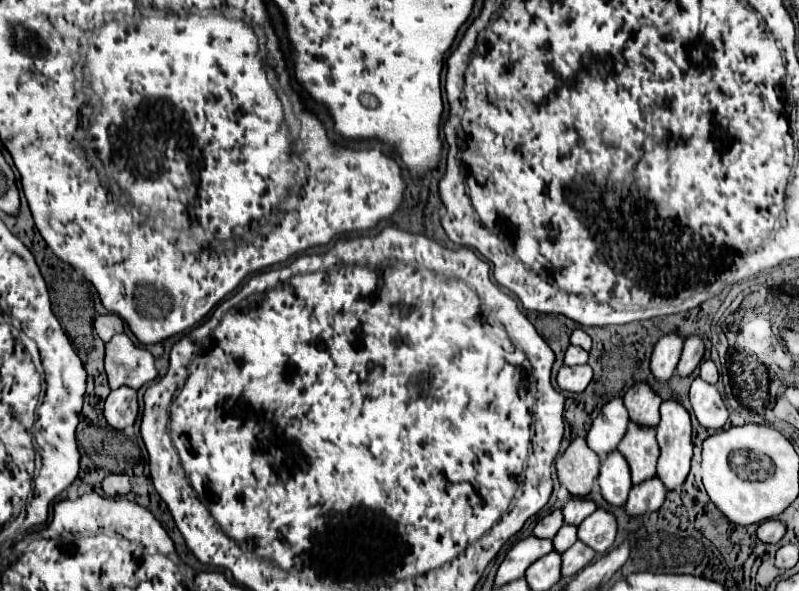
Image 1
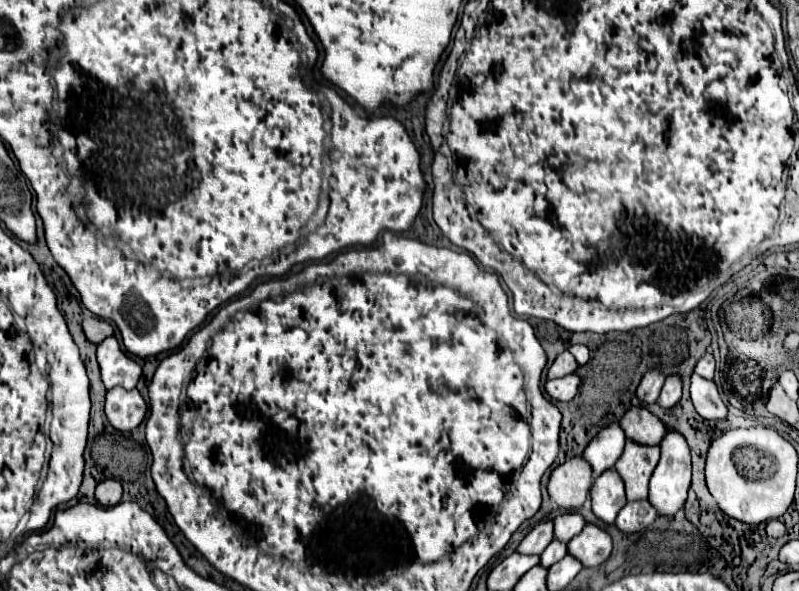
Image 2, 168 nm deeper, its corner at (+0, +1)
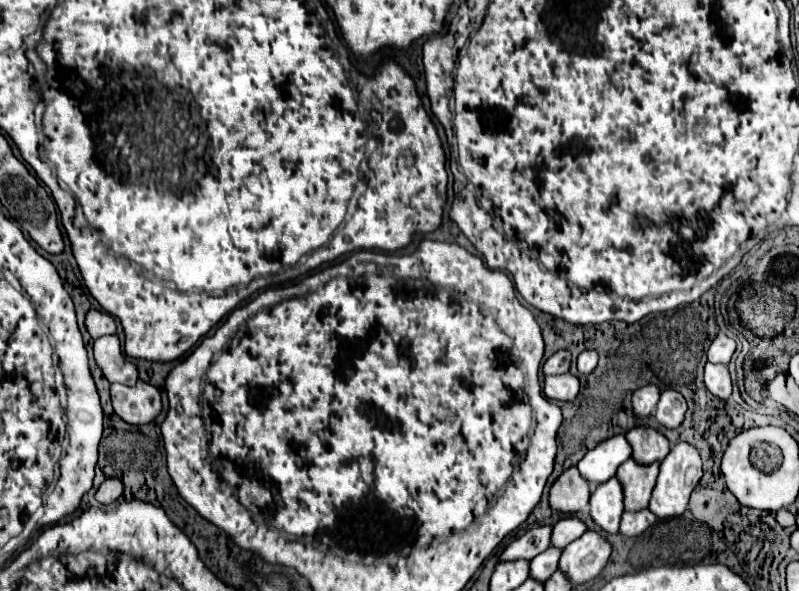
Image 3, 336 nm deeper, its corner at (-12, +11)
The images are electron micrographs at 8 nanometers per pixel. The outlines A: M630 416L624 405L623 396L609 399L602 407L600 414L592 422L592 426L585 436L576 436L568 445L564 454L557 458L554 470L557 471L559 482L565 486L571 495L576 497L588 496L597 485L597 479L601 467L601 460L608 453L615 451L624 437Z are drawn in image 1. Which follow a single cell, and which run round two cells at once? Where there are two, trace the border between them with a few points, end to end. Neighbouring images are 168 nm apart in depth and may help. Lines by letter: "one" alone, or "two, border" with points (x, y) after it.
A: two, border (585, 436), (587, 444), (602, 458)

